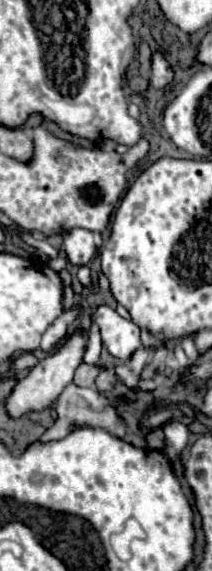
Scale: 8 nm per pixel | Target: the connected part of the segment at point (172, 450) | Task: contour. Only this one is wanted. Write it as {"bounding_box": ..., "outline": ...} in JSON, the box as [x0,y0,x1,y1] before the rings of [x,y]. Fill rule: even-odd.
{"bounding_box":[163,423,189,465],"outline":[[[173,423],[173,425],[163,425],[163,453],[169,457],[171,465],[179,459],[179,455],[183,453],[183,449],[187,447],[189,439],[185,439],[185,425],[179,425],[179,423]]]}

